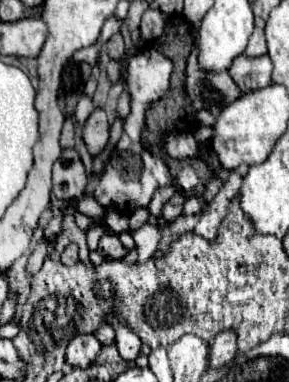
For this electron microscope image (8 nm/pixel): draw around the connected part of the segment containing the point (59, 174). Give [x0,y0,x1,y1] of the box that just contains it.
[52,149,86,200]

